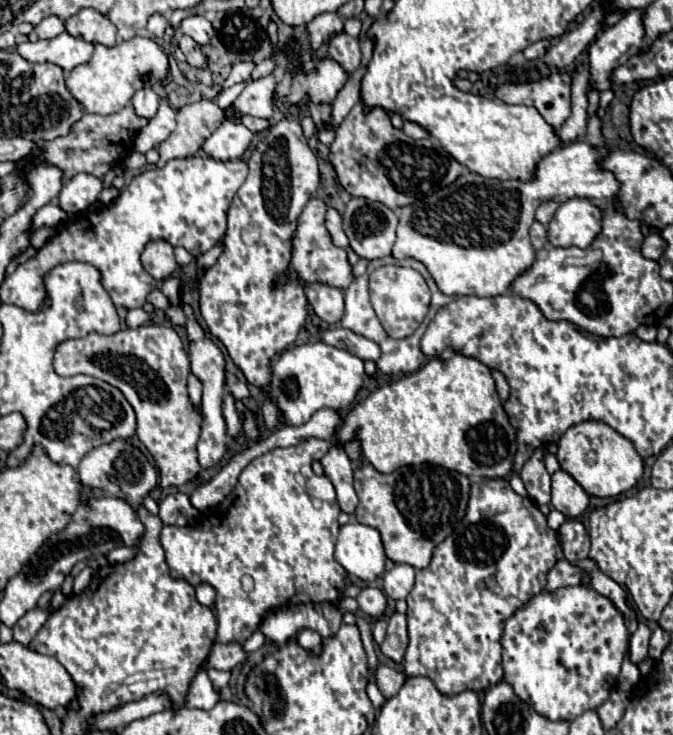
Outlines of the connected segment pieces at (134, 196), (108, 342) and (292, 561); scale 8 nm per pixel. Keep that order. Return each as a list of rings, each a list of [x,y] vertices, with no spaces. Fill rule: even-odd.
[[[211,156],[175,158],[163,168],[141,172],[109,206],[101,206],[81,218],[69,218],[27,262],[19,264],[1,284],[3,304],[37,312],[47,300],[45,276],[59,264],[85,262],[101,272],[101,284],[117,308],[143,306],[147,294],[156,286],[155,278],[145,274],[139,260],[145,244],[151,240],[165,240],[173,246],[183,244],[189,246],[193,256],[211,250],[227,228],[227,208],[245,178],[245,160],[221,162]]]
[[[143,324],[113,336],[93,332],[81,340],[67,340],[59,344],[55,352],[55,370],[59,376],[87,374],[123,392],[137,414],[137,436],[159,466],[163,486],[181,486],[199,474],[195,444],[199,440],[203,414],[189,400],[189,356],[171,326]]]
[[[311,438],[311,440],[305,440],[303,444],[297,444],[297,446],[291,446],[291,448],[275,448],[259,458],[255,458],[239,476],[239,482],[235,486],[235,490],[225,498],[223,504],[219,504],[213,512],[205,514],[203,516],[203,522],[197,524],[197,526],[187,526],[187,528],[171,528],[171,526],[163,526],[161,530],[161,544],[165,548],[165,554],[167,554],[167,564],[171,568],[171,574],[175,578],[185,578],[189,584],[197,586],[201,582],[207,582],[215,588],[217,592],[217,598],[215,598],[215,616],[217,616],[217,642],[221,644],[229,644],[231,640],[239,640],[239,642],[245,642],[257,628],[259,628],[259,622],[261,618],[273,610],[273,608],[279,608],[283,604],[305,604],[305,602],[331,602],[331,604],[337,604],[341,598],[343,598],[343,590],[345,590],[345,568],[333,558],[333,546],[335,546],[335,540],[337,540],[337,532],[339,532],[339,524],[337,524],[337,516],[341,514],[339,506],[337,506],[337,498],[335,498],[335,488],[331,484],[329,478],[325,476],[315,476],[315,472],[311,472],[311,462],[317,460],[317,458],[323,458],[329,448],[337,446],[339,442],[329,442],[329,440],[319,440],[319,438]],[[243,574],[249,574],[253,580],[255,580],[255,586],[251,592],[245,592],[241,588],[241,576]]]

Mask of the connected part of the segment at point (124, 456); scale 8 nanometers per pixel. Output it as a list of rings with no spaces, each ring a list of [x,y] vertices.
[[[113,440],[111,444],[93,448],[81,460],[79,478],[81,478],[83,486],[103,490],[103,492],[111,494],[113,498],[121,498],[137,512],[143,498],[157,486],[157,468],[147,460],[147,456],[139,448],[131,446],[125,440]]]

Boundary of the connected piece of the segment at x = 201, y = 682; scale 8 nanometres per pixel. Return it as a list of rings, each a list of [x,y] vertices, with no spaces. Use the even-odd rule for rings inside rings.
[[[199,670],[195,678],[191,680],[191,686],[185,696],[185,708],[199,708],[199,710],[211,710],[219,700],[219,694],[213,690],[211,680],[207,678],[205,670]]]

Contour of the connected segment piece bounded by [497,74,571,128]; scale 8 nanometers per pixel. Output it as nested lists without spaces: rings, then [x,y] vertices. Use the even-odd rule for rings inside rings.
[[[551,74],[537,82],[503,84],[497,88],[497,98],[507,104],[529,104],[555,128],[561,128],[571,112],[571,76]]]

